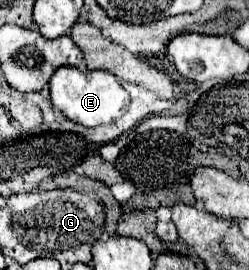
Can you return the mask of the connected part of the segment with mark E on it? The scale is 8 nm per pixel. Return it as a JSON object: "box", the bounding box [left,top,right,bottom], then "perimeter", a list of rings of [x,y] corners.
{"box":[48,67,130,127],"perimeter":[[[58,67],[58,71],[52,75],[48,87],[50,87],[52,105],[56,109],[60,109],[70,121],[80,123],[84,127],[116,123],[128,111],[128,105],[130,105],[130,95],[124,91],[124,87],[118,83],[118,79],[112,77],[108,71]]]}

